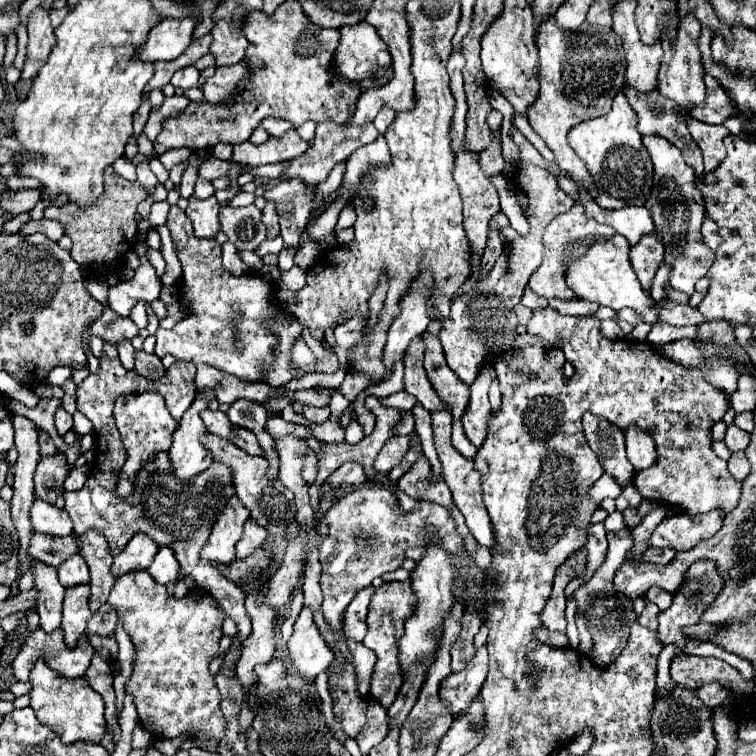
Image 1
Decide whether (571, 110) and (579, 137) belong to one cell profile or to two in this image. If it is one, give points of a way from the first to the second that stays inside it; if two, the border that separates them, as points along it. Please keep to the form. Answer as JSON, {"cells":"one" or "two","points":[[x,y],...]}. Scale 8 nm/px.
{"cells":"two","points":[[597,189],[590,172],[587,170],[586,163],[570,147],[567,136],[570,129],[578,125],[578,123],[609,113],[614,97],[622,92]]}

